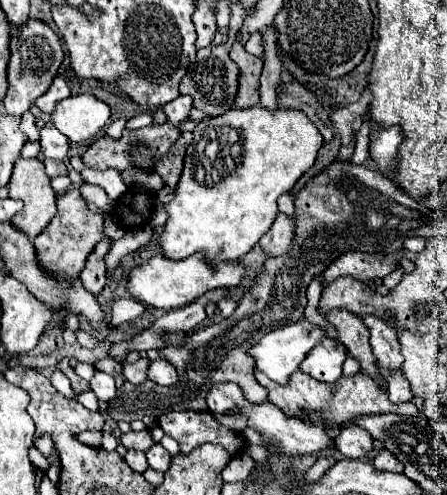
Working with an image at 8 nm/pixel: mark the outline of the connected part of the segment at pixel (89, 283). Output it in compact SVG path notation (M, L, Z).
M104 239L100 241L94 251L88 255L86 259L86 267L80 273L82 285L86 291L90 291L92 295L100 295L100 291L106 285L106 265L104 265L104 255L110 249L110 241Z

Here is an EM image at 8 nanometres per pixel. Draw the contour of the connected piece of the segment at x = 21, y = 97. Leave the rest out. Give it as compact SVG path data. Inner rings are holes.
M28 19L26 27L22 27L22 31L18 35L14 35L14 39L10 41L10 53L12 55L10 55L10 63L8 63L8 93L4 97L4 107L12 115L24 115L34 105L34 101L52 85L52 79L58 75L58 67L64 59L64 53L62 53L58 35L44 21L38 21L38 19Z

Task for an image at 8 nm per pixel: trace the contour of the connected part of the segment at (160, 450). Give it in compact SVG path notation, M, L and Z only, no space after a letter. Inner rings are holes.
M154 443L146 451L146 459L148 459L150 467L156 469L156 471L166 471L170 467L170 453L160 443Z

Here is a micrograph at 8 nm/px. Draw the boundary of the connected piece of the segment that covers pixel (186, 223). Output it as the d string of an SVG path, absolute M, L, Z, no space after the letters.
M256 105L250 109L230 109L218 117L196 123L194 139L186 149L182 179L176 185L174 199L166 205L168 221L166 231L160 235L164 255L170 259L184 259L202 251L208 261L240 259L246 255L278 217L276 199L294 189L296 181L314 165L320 147L320 131L296 109L270 111Z

